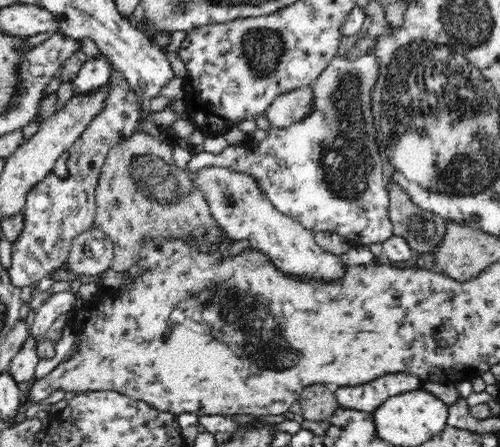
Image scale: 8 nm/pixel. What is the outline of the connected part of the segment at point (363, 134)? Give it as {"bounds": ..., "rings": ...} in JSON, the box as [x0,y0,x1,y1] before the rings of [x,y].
{"bounds":[185,48,393,244],"rings":[[[364,48],[364,54],[357,59],[346,61],[346,58],[334,58],[330,61],[330,66],[324,70],[323,74],[315,81],[313,87],[313,111],[300,122],[295,122],[286,128],[277,129],[272,128],[268,131],[268,136],[263,141],[258,141],[258,144],[253,146],[240,145],[228,145],[218,155],[214,155],[205,152],[201,149],[192,151],[190,160],[186,165],[185,172],[198,172],[199,170],[208,167],[224,167],[230,169],[230,171],[236,171],[238,173],[244,173],[252,180],[258,183],[258,189],[270,199],[270,204],[275,206],[275,210],[282,212],[290,219],[299,222],[302,226],[305,226],[308,230],[314,232],[330,231],[340,236],[348,236],[350,242],[360,242],[360,244],[378,244],[388,240],[393,235],[393,226],[389,219],[389,194],[387,191],[387,185],[390,183],[388,178],[385,178],[383,173],[382,158],[378,141],[376,141],[376,129],[374,126],[374,117],[372,117],[372,86],[376,83],[378,77],[378,58],[374,55],[366,53],[367,49]]]}

